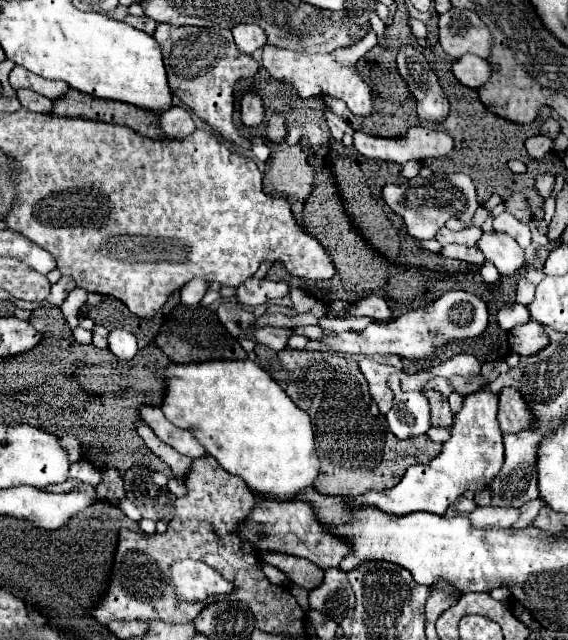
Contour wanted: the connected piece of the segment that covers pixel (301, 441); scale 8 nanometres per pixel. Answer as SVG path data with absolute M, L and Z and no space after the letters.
M253 360L171 364L167 368L167 396L161 410L171 424L191 430L207 454L217 458L229 474L239 476L249 490L263 498L277 502L293 500L299 492L311 488L319 474L319 456L315 452L309 414L295 406L281 386Z

